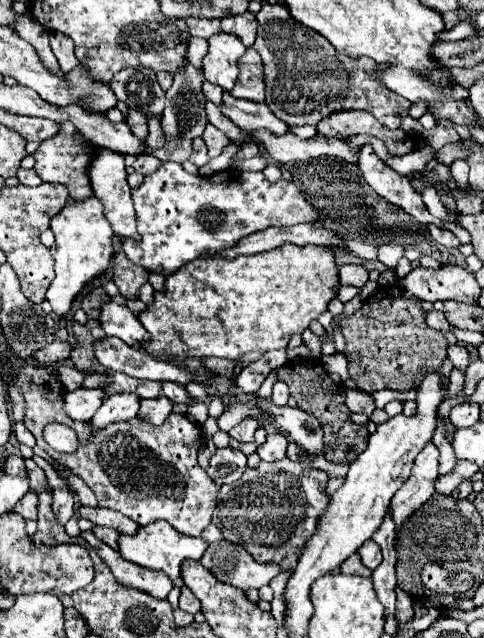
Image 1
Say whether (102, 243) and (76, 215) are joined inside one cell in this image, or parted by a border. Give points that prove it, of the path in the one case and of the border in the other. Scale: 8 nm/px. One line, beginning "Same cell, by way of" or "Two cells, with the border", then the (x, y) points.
Same cell, by way of (91, 230)

